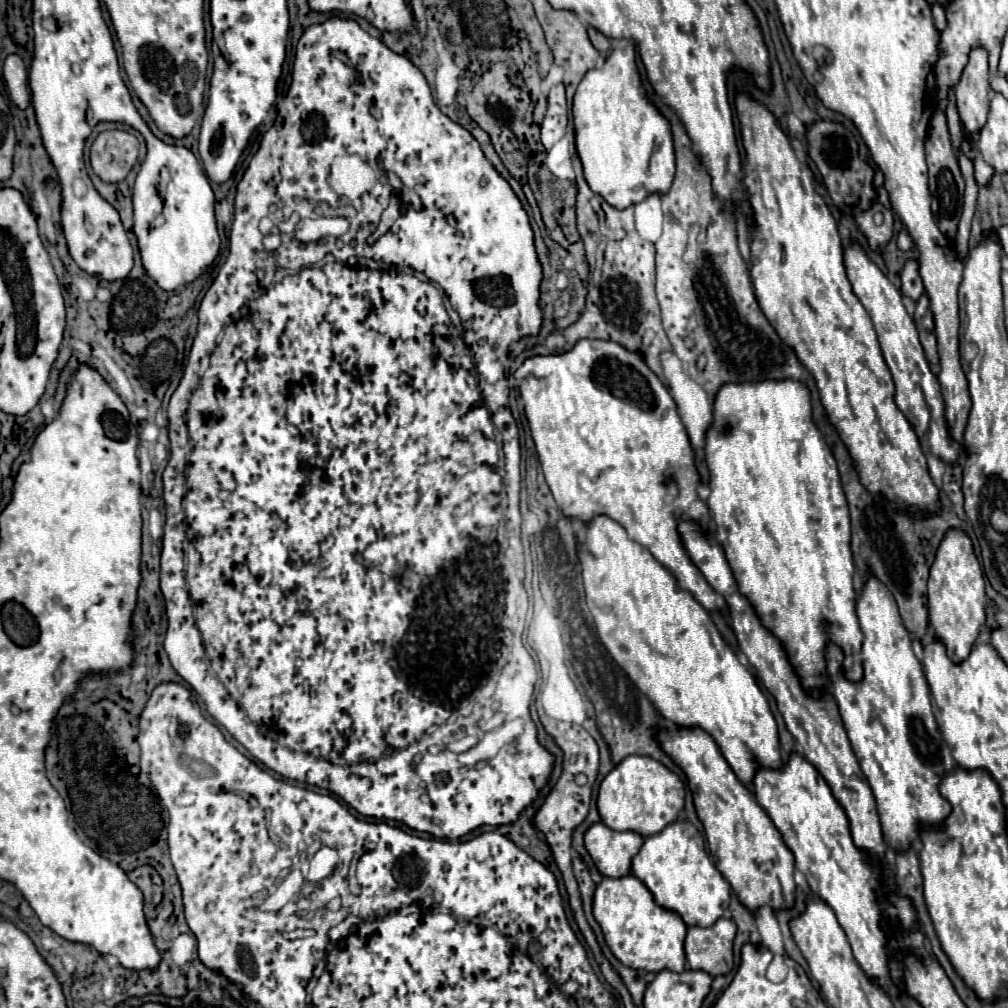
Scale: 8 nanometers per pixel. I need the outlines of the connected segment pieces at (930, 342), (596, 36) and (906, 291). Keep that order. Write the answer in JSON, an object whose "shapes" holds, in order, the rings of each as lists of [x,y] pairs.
{"shapes":[[[[923,295],[919,301],[917,301],[917,309],[915,309],[915,325],[917,325],[917,331],[919,331],[919,339],[921,339],[921,345],[925,349],[925,357],[931,365],[937,365],[939,363],[939,357],[937,357],[937,341],[935,341],[935,335],[933,335],[933,315],[929,311],[929,299],[927,295]]],[[[589,27],[587,31],[589,31],[589,39],[591,39],[591,43],[593,43],[593,47],[595,47],[597,51],[609,51],[609,49],[611,49],[611,41],[609,41],[603,33],[599,33],[599,31],[593,29],[593,27]]],[[[907,261],[905,269],[901,273],[901,293],[917,301],[923,295],[923,281],[919,277],[919,267],[917,261]]]]}

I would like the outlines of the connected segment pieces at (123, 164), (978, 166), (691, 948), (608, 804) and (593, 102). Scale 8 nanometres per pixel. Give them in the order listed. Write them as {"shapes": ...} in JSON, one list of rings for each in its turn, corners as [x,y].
{"shapes":[[[[113,129],[97,135],[91,145],[91,167],[107,183],[123,181],[137,163],[139,141],[135,135]]],[[[979,155],[975,157],[973,163],[975,163],[975,179],[977,179],[977,183],[979,183],[979,185],[985,185],[985,183],[991,179],[993,169],[991,169]]],[[[719,919],[711,927],[689,927],[685,939],[687,963],[709,975],[727,975],[733,969],[733,939],[737,925]]],[[[631,755],[625,757],[601,783],[597,809],[601,821],[613,831],[635,831],[643,837],[651,837],[673,823],[685,807],[685,787],[677,773],[669,771],[663,763]]],[[[627,43],[623,49],[613,49],[601,69],[591,69],[579,83],[573,99],[573,123],[575,123],[575,147],[583,163],[585,181],[615,209],[627,209],[649,197],[651,193],[667,193],[675,175],[673,137],[667,119],[645,97],[639,71],[635,65],[635,45]]]]}

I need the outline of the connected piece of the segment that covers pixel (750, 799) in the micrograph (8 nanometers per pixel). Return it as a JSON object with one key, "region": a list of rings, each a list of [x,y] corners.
{"region":[[[661,729],[657,733],[657,739],[663,747],[663,751],[685,771],[689,779],[689,787],[693,793],[697,815],[705,827],[705,835],[709,841],[709,853],[715,859],[715,867],[723,873],[739,901],[755,913],[759,907],[769,905],[773,909],[793,909],[795,905],[795,859],[793,853],[787,849],[787,845],[781,839],[781,833],[769,819],[769,815],[761,809],[761,805],[755,801],[753,793],[735,777],[731,765],[727,765],[725,757],[721,755],[715,741],[703,731],[703,729],[679,729],[679,733],[671,733],[669,729]]]}

